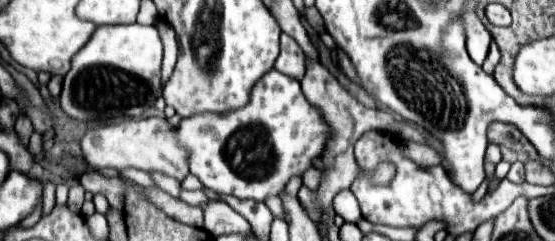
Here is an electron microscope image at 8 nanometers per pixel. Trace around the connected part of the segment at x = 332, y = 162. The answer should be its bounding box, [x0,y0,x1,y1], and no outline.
[301,64,393,212]

